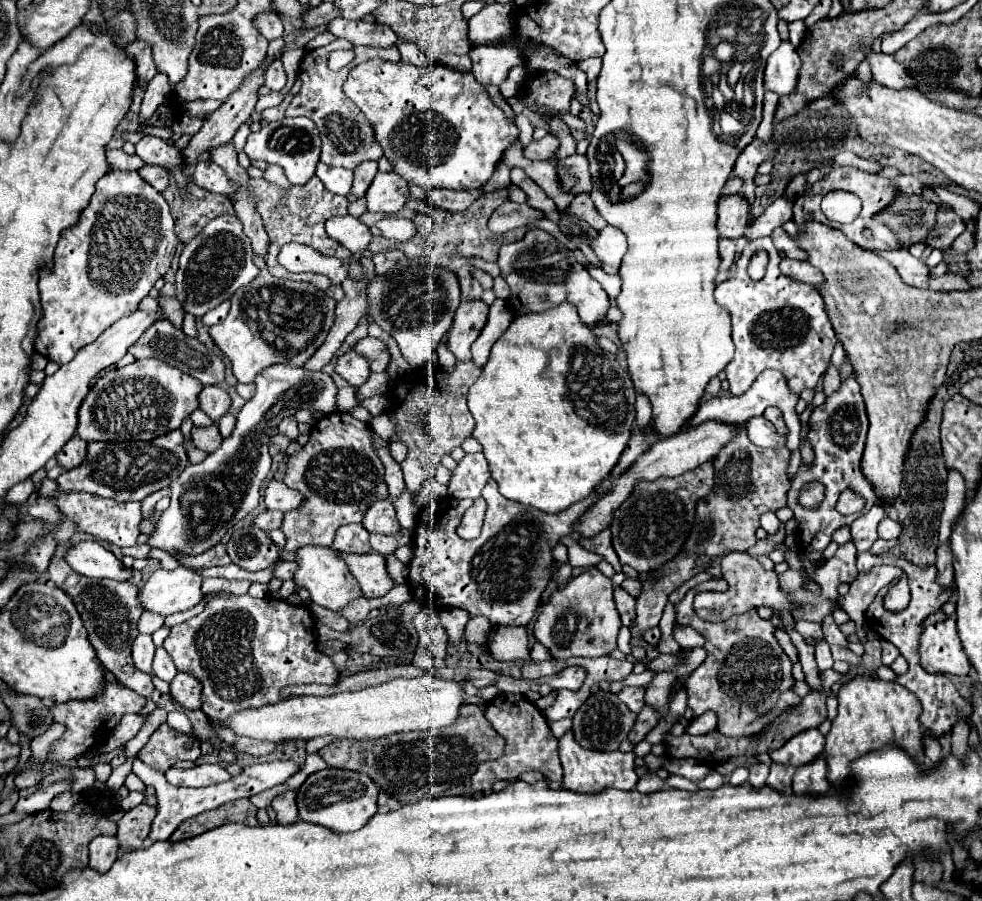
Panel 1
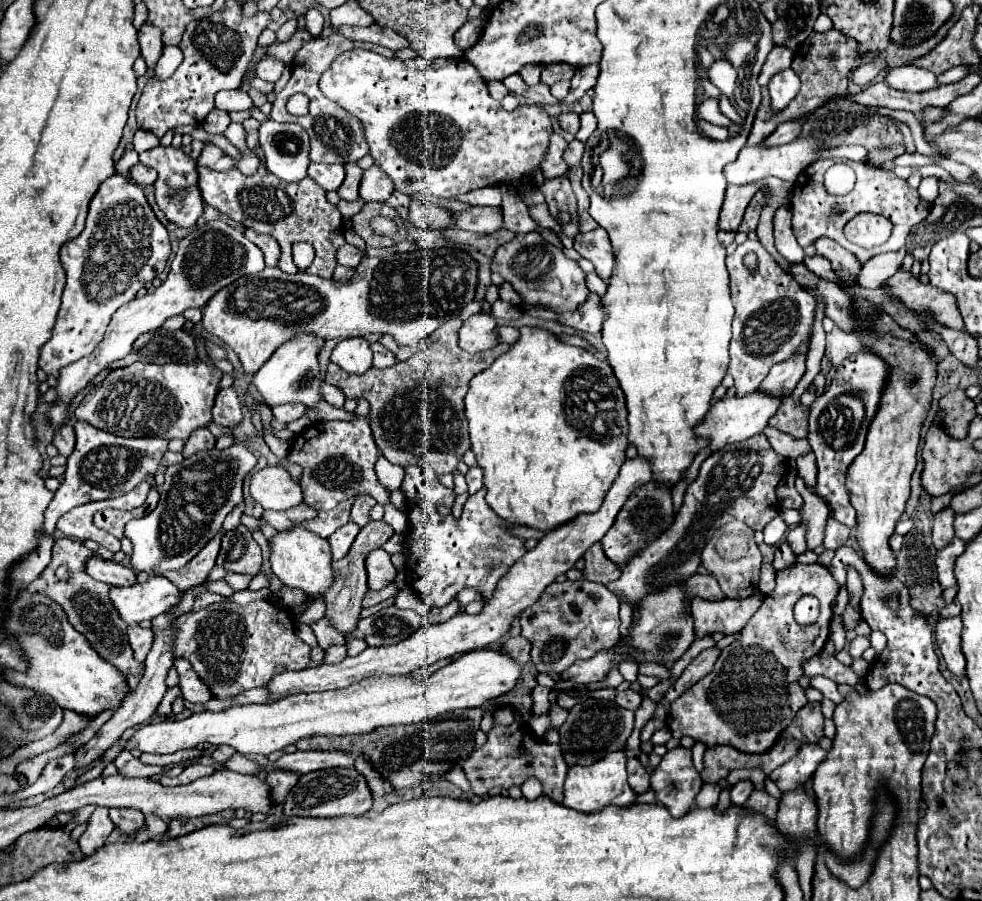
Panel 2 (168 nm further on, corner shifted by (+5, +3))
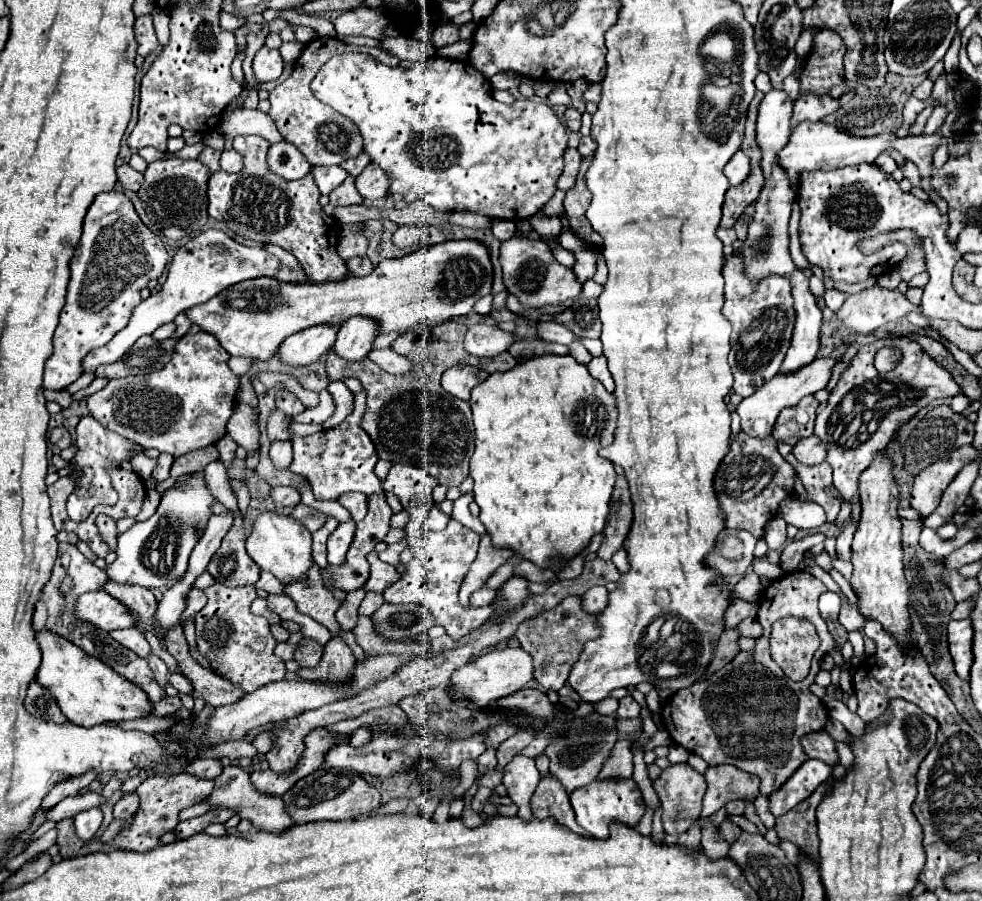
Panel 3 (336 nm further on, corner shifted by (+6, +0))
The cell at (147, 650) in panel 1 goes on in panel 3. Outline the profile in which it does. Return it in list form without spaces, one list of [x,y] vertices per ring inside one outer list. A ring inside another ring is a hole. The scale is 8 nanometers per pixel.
[[[129,627],[129,629],[113,631],[111,637],[113,637],[115,641],[119,641],[121,645],[125,645],[127,649],[135,651],[139,657],[147,657],[147,655],[151,655],[151,645],[147,643],[143,631],[139,631],[137,627]]]

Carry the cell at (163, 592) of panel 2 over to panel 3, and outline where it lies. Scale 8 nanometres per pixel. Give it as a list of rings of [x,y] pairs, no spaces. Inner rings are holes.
[[[93,591],[81,595],[75,605],[75,611],[79,619],[93,623],[105,631],[133,627],[137,619],[125,609],[125,605],[121,605],[115,597],[109,597],[109,593],[105,591]]]

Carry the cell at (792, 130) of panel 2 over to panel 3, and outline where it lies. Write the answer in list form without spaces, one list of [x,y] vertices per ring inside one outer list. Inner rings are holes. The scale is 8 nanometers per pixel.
[[[803,95],[799,101],[795,101],[791,129],[795,129],[801,121],[821,121],[837,109],[839,99],[833,99],[831,95]]]

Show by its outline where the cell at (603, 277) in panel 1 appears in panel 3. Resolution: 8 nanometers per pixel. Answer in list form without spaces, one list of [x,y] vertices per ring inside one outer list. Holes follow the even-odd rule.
[[[537,213],[537,215],[533,215],[529,221],[531,221],[533,229],[535,229],[541,237],[553,239],[553,237],[559,237],[559,233],[561,233],[561,219],[559,219],[559,217],[547,217],[547,215],[543,215],[543,213]]]

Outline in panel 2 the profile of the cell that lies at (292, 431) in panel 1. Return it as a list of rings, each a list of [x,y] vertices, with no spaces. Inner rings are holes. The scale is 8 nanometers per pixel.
[[[280,404],[280,406],[274,406],[272,412],[274,412],[274,418],[276,418],[278,422],[288,424],[288,422],[304,416],[306,406],[302,406],[302,404]]]

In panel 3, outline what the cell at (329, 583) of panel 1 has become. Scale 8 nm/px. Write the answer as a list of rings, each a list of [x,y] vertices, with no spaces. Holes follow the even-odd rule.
[[[263,513],[247,539],[247,553],[249,557],[265,571],[273,573],[283,585],[297,583],[307,577],[309,569],[313,567],[313,557],[311,557],[311,545],[313,537],[309,529],[305,529],[301,523],[293,521],[287,515],[277,515],[277,513]]]

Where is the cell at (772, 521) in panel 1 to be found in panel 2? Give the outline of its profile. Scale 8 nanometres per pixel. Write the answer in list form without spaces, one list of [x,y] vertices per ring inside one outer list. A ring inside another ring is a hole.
[[[776,516],[776,518],[770,520],[770,522],[766,524],[766,528],[764,528],[764,542],[766,542],[768,546],[778,544],[780,540],[784,540],[786,530],[788,530],[786,522],[784,522],[780,516]]]

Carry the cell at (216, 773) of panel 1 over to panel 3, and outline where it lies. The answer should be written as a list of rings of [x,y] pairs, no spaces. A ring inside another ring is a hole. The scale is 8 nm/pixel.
[[[181,771],[175,775],[153,775],[153,777],[145,779],[137,789],[137,795],[141,799],[139,811],[135,813],[135,819],[131,819],[131,823],[127,823],[125,831],[115,839],[115,843],[121,849],[131,849],[131,851],[149,851],[149,849],[157,847],[159,837],[177,825],[179,811],[199,803],[203,797],[207,797],[211,793],[211,789],[213,789],[213,781],[193,777],[187,771]]]

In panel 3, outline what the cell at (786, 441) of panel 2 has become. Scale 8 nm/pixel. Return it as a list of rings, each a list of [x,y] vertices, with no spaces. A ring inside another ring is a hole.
[[[815,435],[805,437],[801,441],[797,441],[797,445],[791,451],[795,455],[795,459],[803,465],[819,465],[825,461],[825,445],[821,439],[817,439]]]

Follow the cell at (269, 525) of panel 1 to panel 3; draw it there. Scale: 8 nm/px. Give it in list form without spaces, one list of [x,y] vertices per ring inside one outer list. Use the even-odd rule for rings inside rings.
[[[299,503],[299,505],[293,509],[291,517],[293,517],[297,523],[305,525],[311,533],[319,531],[319,529],[323,527],[323,523],[325,523],[325,515],[323,515],[321,511],[317,511],[317,509],[313,509],[313,507],[307,507],[307,505],[303,505],[303,503]]]

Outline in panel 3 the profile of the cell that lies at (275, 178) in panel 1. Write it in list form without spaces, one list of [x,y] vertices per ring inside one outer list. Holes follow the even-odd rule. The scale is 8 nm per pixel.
[[[235,149],[223,151],[223,157],[221,157],[221,169],[223,169],[223,171],[229,171],[229,173],[241,171],[241,169],[243,169],[243,157],[241,157]]]

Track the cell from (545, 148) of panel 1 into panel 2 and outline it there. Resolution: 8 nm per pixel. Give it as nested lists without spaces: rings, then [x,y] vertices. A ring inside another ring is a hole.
[[[552,134],[550,146],[548,146],[548,152],[546,152],[546,158],[542,162],[542,174],[544,174],[546,180],[564,176],[568,172],[568,164],[562,158],[566,146],[568,146],[568,142],[560,134]]]

